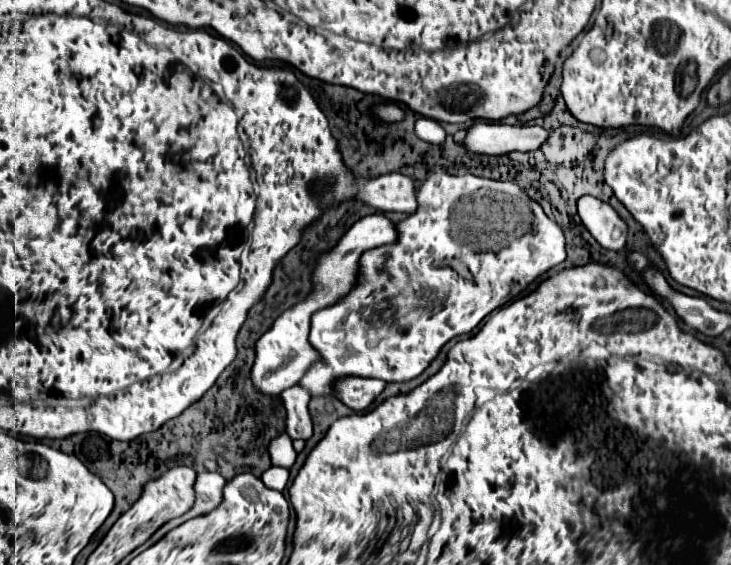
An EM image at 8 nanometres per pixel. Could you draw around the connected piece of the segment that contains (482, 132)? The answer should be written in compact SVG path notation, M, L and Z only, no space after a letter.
M476 123L468 129L464 145L474 153L506 155L512 151L536 151L548 137L550 131L538 125Z

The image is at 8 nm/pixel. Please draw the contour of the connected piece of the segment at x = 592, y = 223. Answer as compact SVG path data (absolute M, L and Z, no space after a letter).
M584 195L578 199L578 215L590 235L604 247L622 251L626 245L628 225L624 219L604 201Z

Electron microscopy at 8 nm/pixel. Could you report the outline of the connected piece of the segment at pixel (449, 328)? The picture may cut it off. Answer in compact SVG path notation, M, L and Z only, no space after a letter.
M430 173L426 177L426 181L422 183L422 187L418 189L418 211L410 217L406 217L402 223L398 223L398 241L396 245L386 245L386 247L378 247L372 251L366 251L360 259L360 275L358 275L358 285L336 305L326 307L318 313L314 313L312 317L312 329L310 329L310 343L314 349L320 351L320 355L324 357L324 363L318 361L310 367L310 371L304 375L304 379L300 381L302 387L306 387L312 395L332 395L330 383L338 377L344 375L358 375L358 377L374 377L374 379L382 379L386 383L390 381L410 381L414 377L418 377L438 355L438 351L442 349L442 345L446 345L452 337L470 333L488 313L492 313L494 309L506 305L510 299L518 297L536 277L544 275L550 267L562 263L566 259L566 251L564 251L564 233L562 229L546 217L546 213L542 211L542 207L532 201L518 185L514 183L506 183L506 181L494 181L494 179L482 179L482 177L474 177L474 175L462 175L462 177L454 177L448 173Z

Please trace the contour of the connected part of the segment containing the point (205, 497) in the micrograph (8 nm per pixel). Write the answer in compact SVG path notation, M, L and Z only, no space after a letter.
M204 471L198 475L196 479L196 503L192 505L192 509L184 515L186 519L194 519L200 515L206 515L210 511L214 511L220 503L222 503L222 489L226 485L226 479L222 475Z

